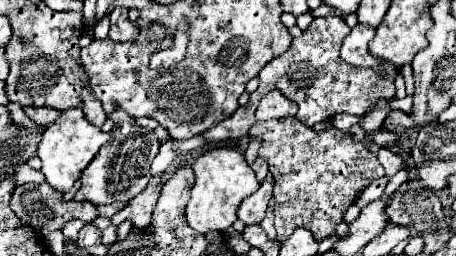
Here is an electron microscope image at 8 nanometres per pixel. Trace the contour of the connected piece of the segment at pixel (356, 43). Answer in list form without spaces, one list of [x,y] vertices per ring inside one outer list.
[[[357,24],[341,46],[341,60],[345,60],[347,64],[353,64],[353,66],[377,68],[377,72],[381,72],[383,70],[381,60],[371,56],[367,50],[369,42],[373,40],[373,34],[375,34],[375,30],[371,26]]]

